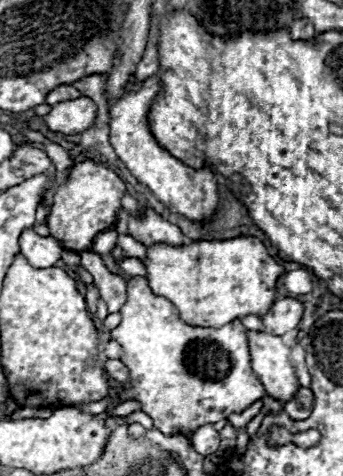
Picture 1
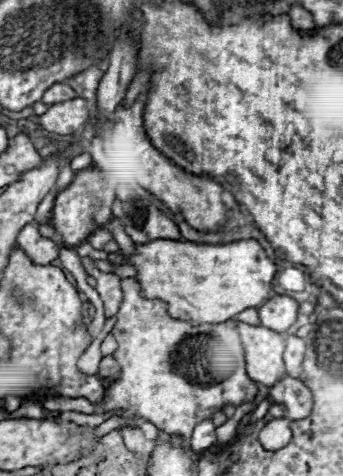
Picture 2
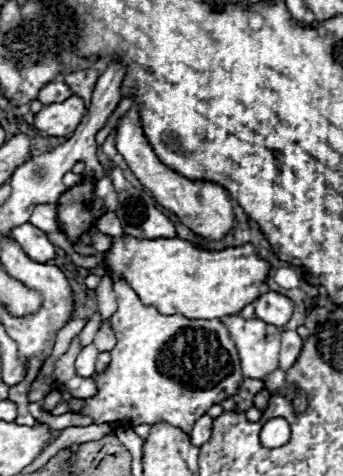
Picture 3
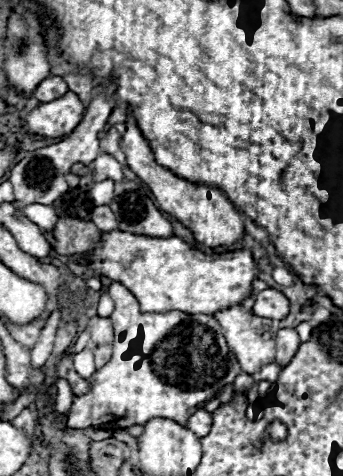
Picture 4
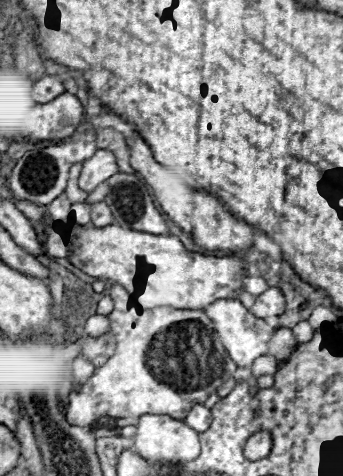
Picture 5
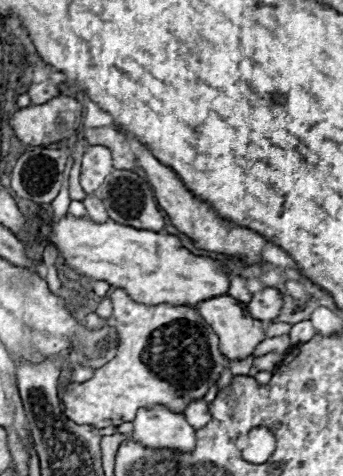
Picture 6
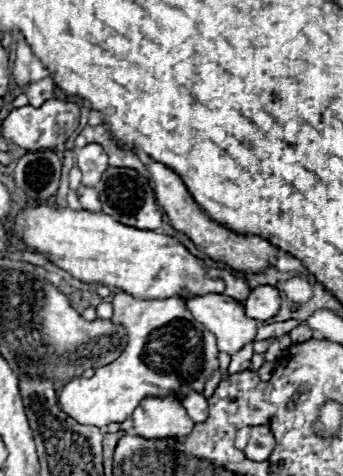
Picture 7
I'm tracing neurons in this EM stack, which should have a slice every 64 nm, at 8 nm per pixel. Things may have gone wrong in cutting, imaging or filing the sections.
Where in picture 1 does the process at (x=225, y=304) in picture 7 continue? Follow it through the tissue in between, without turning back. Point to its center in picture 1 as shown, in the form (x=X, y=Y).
(x=270, y=359)

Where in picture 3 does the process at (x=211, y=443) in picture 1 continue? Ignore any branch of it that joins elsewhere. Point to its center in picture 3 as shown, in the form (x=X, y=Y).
(x=202, y=431)

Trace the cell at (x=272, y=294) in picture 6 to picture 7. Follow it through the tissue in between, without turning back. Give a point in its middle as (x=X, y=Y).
(x=264, y=303)

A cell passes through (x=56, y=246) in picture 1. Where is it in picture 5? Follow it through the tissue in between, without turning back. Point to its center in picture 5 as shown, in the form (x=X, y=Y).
(x=22, y=230)

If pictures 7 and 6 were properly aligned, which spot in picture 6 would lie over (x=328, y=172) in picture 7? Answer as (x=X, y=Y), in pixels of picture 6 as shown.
(x=328, y=172)

